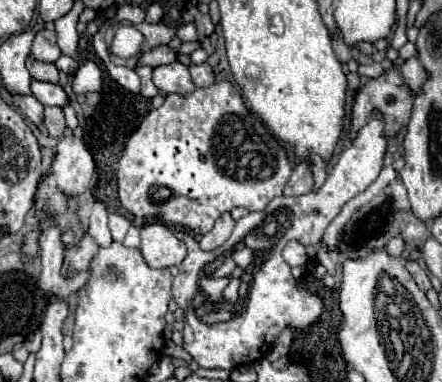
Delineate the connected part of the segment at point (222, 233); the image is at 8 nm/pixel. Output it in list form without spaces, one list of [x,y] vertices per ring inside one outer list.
[[[224,213],[224,215],[216,221],[214,229],[200,237],[200,241],[198,241],[198,243],[200,243],[200,249],[202,249],[202,251],[212,251],[212,249],[220,247],[220,245],[230,237],[232,229],[234,229],[234,221],[232,221],[230,213]]]

